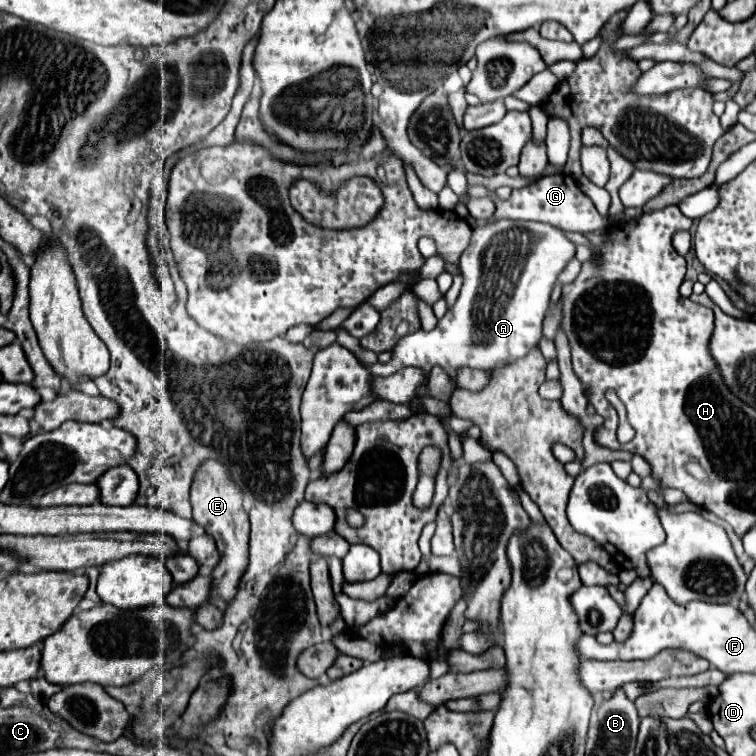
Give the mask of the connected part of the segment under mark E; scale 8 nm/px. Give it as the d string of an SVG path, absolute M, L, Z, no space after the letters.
M203 460L195 470L193 486L191 486L191 506L193 520L205 528L209 536L215 538L223 560L213 570L213 602L221 608L235 596L239 576L247 566L249 552L249 516L243 508L243 492L235 484L229 468L219 460Z

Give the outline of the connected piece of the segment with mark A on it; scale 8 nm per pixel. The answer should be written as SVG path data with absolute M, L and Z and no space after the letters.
M495 220L485 222L473 230L471 244L461 256L461 270L463 270L463 288L455 302L455 306L439 320L437 328L431 332L419 330L413 334L403 336L393 350L393 358L387 364L373 364L367 366L377 376L389 376L403 366L419 366L425 374L431 372L435 364L443 366L449 376L455 380L455 374L461 366L481 368L481 370L495 370L511 360L525 356L535 344L539 344L543 332L541 322L549 308L549 296L553 284L557 282L559 272L567 266L567 262L575 256L575 244L565 236L565 232L557 226L543 224L543 222L523 222L523 220Z

